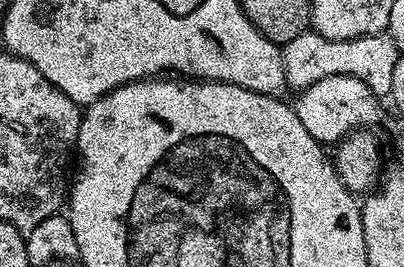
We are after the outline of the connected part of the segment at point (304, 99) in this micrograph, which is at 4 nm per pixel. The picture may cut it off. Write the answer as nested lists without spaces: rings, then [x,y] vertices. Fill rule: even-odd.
[[[332,76],[322,78],[321,81],[314,85],[303,89],[299,93],[300,96],[294,100],[294,107],[298,114],[298,122],[302,122],[302,126],[306,126],[306,130],[310,130],[310,134],[321,145],[332,146],[344,139],[349,132],[353,130],[360,130],[365,127],[367,120],[372,120],[380,112],[381,101],[372,94],[367,84],[352,76]]]

